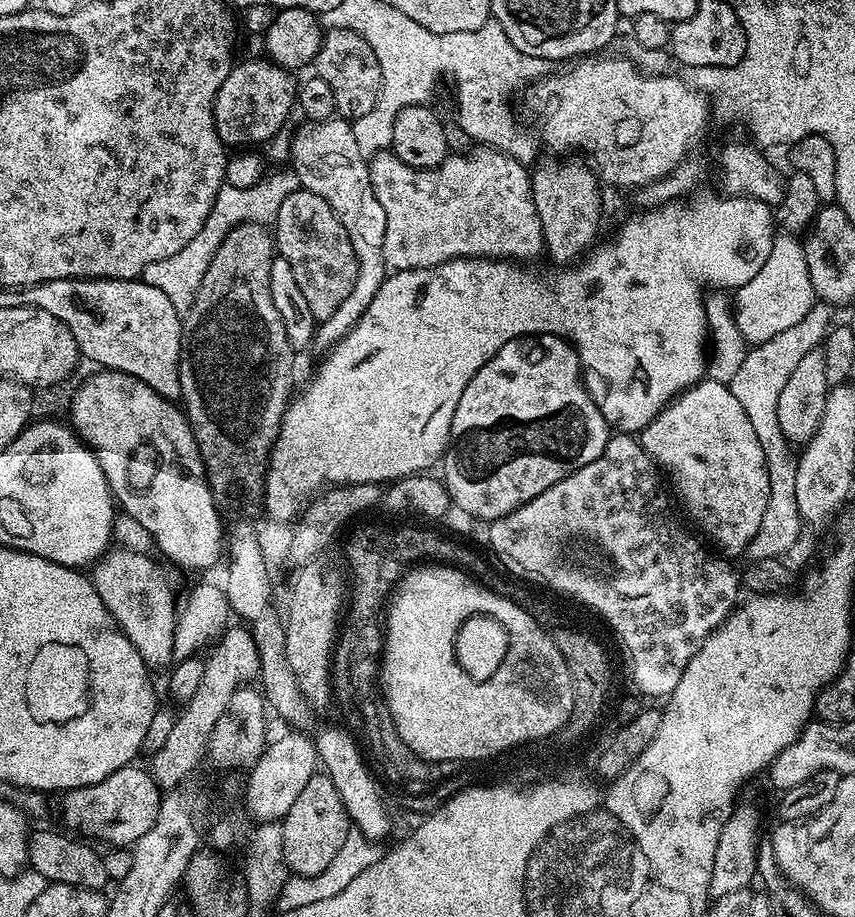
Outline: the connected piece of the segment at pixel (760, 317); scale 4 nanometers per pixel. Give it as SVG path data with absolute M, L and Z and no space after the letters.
M781 231L773 235L770 258L766 258L762 270L734 292L734 311L739 330L749 345L770 342L774 334L790 330L806 318L812 309L814 293L810 282L810 270L806 270L806 254L803 243L793 233Z

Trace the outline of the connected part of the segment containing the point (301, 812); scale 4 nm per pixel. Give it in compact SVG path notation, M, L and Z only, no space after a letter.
M317 770L282 819L282 842L289 873L300 878L317 876L330 866L334 854L342 850L350 831L350 821L342 806L342 798L327 772Z

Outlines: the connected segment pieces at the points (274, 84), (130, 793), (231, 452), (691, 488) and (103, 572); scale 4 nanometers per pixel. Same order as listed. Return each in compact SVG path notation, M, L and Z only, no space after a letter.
M261 58L261 60L244 60L233 63L232 69L226 74L226 82L218 90L216 100L212 103L212 113L216 119L218 138L225 146L242 144L238 146L258 146L254 144L267 145L270 140L278 134L284 124L289 123L290 115L298 104L298 80L287 68L278 66L272 60Z
M136 767L119 768L102 782L85 788L69 788L63 793L61 800L64 801L60 804L60 816L65 824L63 827L93 841L109 840L112 848L136 844L138 838L142 838L142 834L154 826L162 799L162 790L151 771L147 767Z
M241 223L232 228L219 244L206 274L202 274L194 306L190 306L182 320L179 399L196 439L213 496L217 501L229 500L244 508L261 503L268 459L272 457L284 411L294 395L292 375L296 372L298 352L290 346L290 338L286 338L286 329L270 294L273 259L274 240L265 225Z
M709 378L699 380L693 388L688 388L673 398L642 429L638 439L656 463L656 467L666 473L667 479L668 476L672 479L685 510L696 519L697 526L701 528L699 531L709 541L712 539L721 553L743 553L754 534L758 534L758 526L762 526L766 502L770 502L770 474L762 442L758 442L758 434L754 434L754 425L750 418L746 418L746 410L742 410L738 398L734 398L731 387Z
M116 546L104 553L90 568L90 579L98 598L124 631L126 638L142 654L149 669L156 670L163 664L171 665L174 660L177 605L172 605L172 584L159 564L151 555L125 551Z

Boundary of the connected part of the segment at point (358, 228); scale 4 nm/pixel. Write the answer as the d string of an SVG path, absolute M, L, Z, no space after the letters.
M335 116L329 120L303 121L295 129L292 142L292 170L300 180L301 187L318 194L334 210L334 216L350 234L351 245L358 262L358 278L354 278L354 290L341 302L330 318L319 321L316 326L315 347L327 350L334 347L366 314L366 306L374 302L374 294L382 286L386 275L384 244L386 236L386 210L379 202L369 182L369 161L355 141L351 123Z

